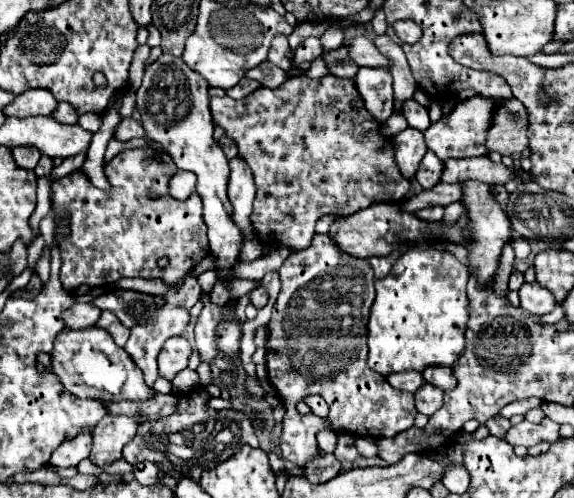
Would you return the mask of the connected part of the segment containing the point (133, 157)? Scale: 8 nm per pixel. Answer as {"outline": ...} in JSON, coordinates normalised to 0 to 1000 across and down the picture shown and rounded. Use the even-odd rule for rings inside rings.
{"outline":[[[220,299],[181,331],[181,351],[195,371],[192,388],[181,388],[171,376],[164,376],[160,363],[143,343],[129,343],[91,367],[91,420],[98,428],[98,460],[108,452],[108,444],[115,444],[122,460],[122,468],[101,488],[105,516],[108,516],[105,564],[111,580],[125,584],[136,572],[185,576],[213,556],[251,556],[251,560],[279,556],[307,572],[341,528],[352,524],[352,516],[362,512],[362,480],[352,444],[352,404],[345,388],[334,388],[324,404],[303,400],[296,392],[293,367],[307,343],[310,339],[307,331],[300,331],[300,319],[286,315],[275,303]],[[105,428],[118,428],[118,436],[108,440]],[[282,512],[296,520],[296,532],[286,540],[275,536],[275,520]]]}

